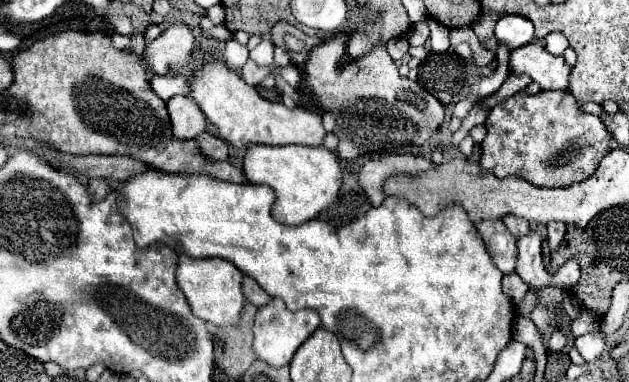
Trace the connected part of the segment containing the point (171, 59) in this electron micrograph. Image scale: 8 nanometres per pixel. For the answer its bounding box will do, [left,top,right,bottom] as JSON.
[146,22,194,74]

